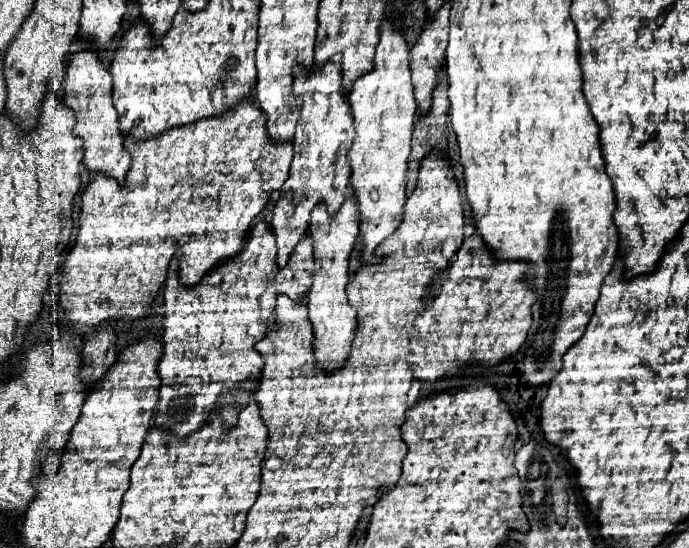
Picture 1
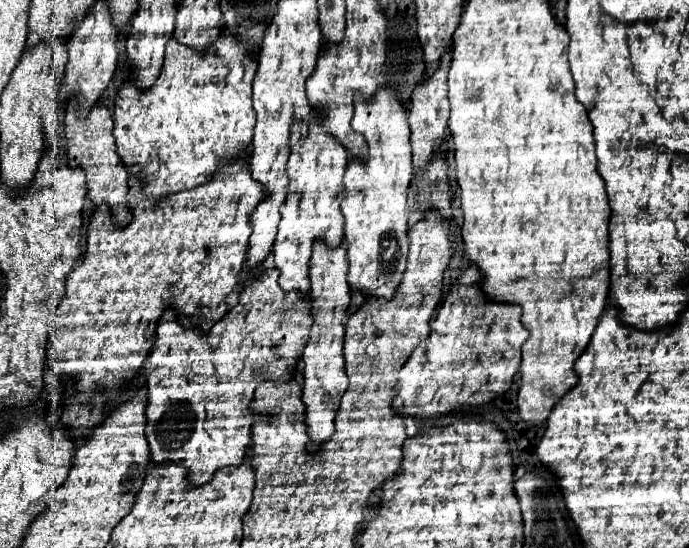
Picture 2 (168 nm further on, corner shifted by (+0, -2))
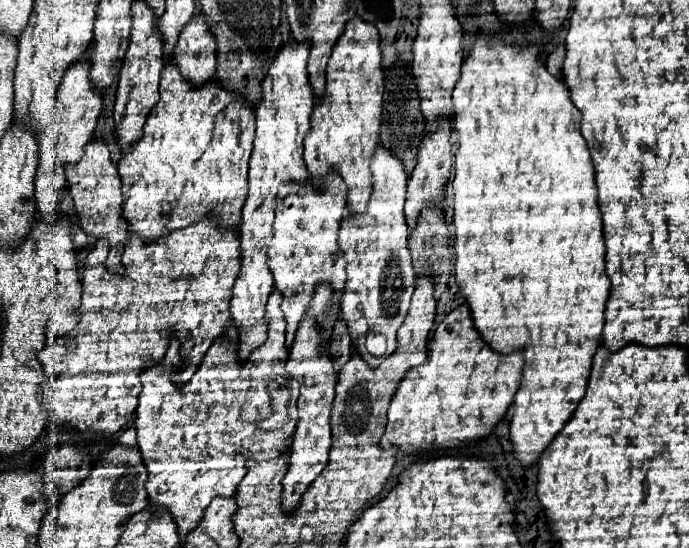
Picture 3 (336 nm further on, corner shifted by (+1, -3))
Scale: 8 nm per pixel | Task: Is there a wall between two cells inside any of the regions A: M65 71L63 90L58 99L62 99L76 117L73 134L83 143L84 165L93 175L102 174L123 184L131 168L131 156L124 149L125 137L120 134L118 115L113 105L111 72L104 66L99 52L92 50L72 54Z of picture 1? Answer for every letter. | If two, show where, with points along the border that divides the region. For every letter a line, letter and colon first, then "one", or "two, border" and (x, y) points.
A: one

